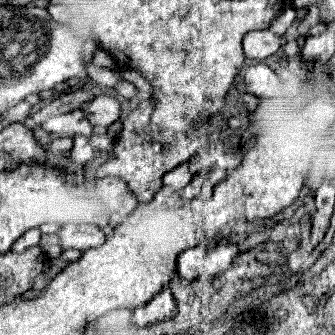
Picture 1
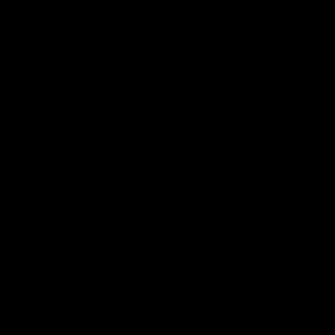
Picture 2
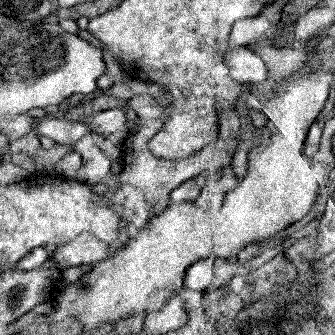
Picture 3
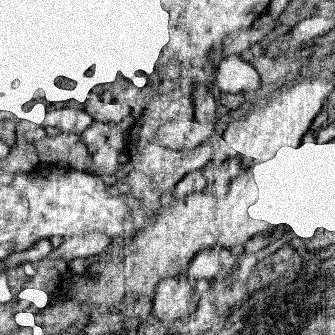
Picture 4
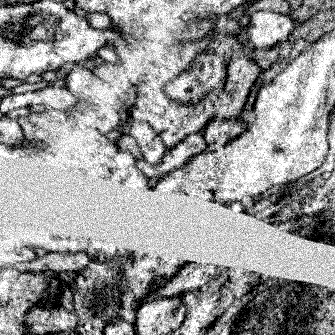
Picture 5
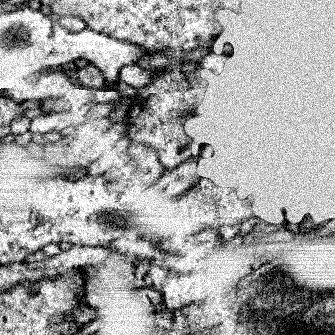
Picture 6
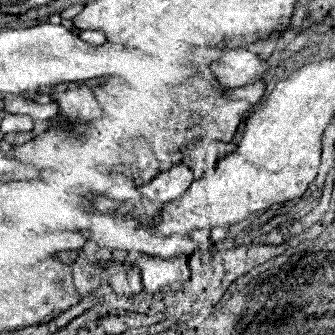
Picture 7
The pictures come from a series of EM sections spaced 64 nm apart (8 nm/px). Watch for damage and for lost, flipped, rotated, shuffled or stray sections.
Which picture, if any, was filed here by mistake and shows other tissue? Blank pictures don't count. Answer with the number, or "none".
none

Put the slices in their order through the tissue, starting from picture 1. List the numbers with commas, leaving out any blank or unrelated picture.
1, 3, 4, 5, 6, 7

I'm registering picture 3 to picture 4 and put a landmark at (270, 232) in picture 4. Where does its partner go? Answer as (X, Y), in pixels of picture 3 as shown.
(264, 242)

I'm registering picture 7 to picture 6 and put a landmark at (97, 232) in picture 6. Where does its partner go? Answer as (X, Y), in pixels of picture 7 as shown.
(74, 216)

